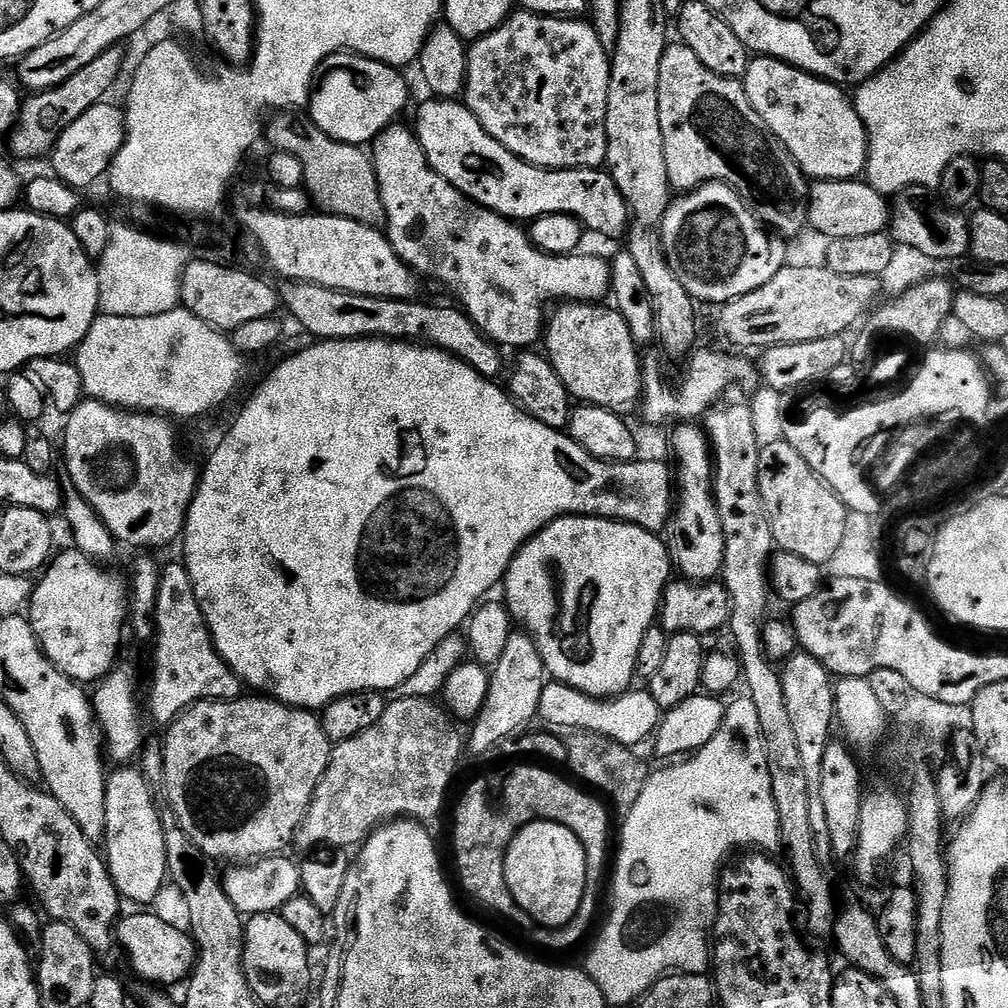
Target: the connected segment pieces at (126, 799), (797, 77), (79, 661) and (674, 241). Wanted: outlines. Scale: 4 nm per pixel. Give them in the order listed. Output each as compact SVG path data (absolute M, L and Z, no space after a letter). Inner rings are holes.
M120 766L115 769L117 772L107 777L106 796L106 828L104 831L102 852L106 857L108 873L116 884L121 897L125 901L133 900L136 906L152 906L156 895L164 888L164 880L169 879L168 859L166 858L166 834L163 830L163 823L159 818L159 810L155 806L150 786L144 777L141 769L136 766Z
M757 55L755 58L749 59L748 72L742 78L742 83L746 94L750 98L750 102L754 106L754 110L762 118L762 122L766 122L768 129L772 131L773 136L783 144L784 149L796 159L796 165L804 171L804 175L817 180L854 180L857 179L865 171L868 163L868 135L862 126L862 118L858 118L858 110L855 103L850 99L843 87L838 84L832 84L828 80L820 80L817 76L811 76L808 72L804 72L801 68L796 68L793 64L787 64L781 60L776 60L773 56Z
M69 550L59 556L60 553L47 565L46 571L39 577L40 584L38 580L33 587L26 615L50 662L54 662L54 666L72 680L92 686L117 667L116 655L120 652L120 643L124 640L126 621L129 619L129 585L86 554Z
M701 184L699 188L677 195L666 210L660 233L670 270L674 270L678 282L682 282L693 300L701 305L722 306L728 300L738 298L742 294L750 294L758 290L758 286L766 286L766 282L770 282L770 278L774 278L774 274L778 274L778 270L786 264L785 241L761 224L759 218L748 209L744 197L728 184Z

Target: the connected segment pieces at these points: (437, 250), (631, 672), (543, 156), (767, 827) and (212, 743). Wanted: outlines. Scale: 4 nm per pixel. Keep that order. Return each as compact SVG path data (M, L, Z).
M397 122L395 124L391 124L389 128L385 130L385 132L379 132L376 136L376 139L372 141L370 145L370 155L372 157L372 164L376 168L376 177L378 178L378 186L380 187L380 193L382 194L382 206L386 210L386 218L388 219L388 223L386 225L386 235L388 237L388 241L392 243L394 246L394 250L398 254L398 258L402 258L402 262L406 262L409 268L412 269L413 272L416 273L417 277L425 278L424 276L429 276L432 280L437 280L438 283L441 284L444 288L449 288L450 291L456 295L455 303L459 305L459 307L463 310L463 312L469 316L469 318L476 323L477 326L482 329L484 335L489 336L499 346L501 349L507 350L507 348L516 348L515 350L528 350L533 346L539 345L541 343L542 337L546 332L546 311L544 312L544 307L547 306L551 300L556 300L555 302L600 302L603 301L605 297L609 295L610 289L612 287L612 265L609 263L607 259L603 260L600 256L580 256L581 254L573 254L571 256L555 256L554 254L550 254L549 252L543 252L536 243L532 241L531 235L527 231L524 232L519 223L514 220L508 220L505 216L500 216L494 210L490 210L486 206L482 206L478 202L474 202L473 200L469 200L468 197L462 195L462 193L456 189L454 186L450 186L450 182L446 182L446 178L442 178L442 174L438 174L433 170L430 165L428 165L428 159L426 158L426 154L422 150L422 146L420 145L420 139L417 138L415 131L411 127L403 128L403 123Z
M559 516L553 524L548 524L538 535L533 536L520 547L520 553L512 559L512 565L509 566L508 573L504 575L502 581L505 596L503 599L506 601L506 607L513 621L517 625L526 626L532 639L535 640L544 659L547 675L553 681L568 684L588 696L597 698L615 698L633 687L632 680L637 679L638 646L642 646L642 638L646 638L646 630L650 630L657 623L660 601L664 599L664 589L668 587L674 572L672 557L668 554L668 545L661 537L659 540L656 536L659 535L655 531L639 528L637 524L602 520L599 516Z
M523 10L513 11L512 15L499 24L490 34L486 34L482 39L475 41L468 50L468 77L466 78L466 86L462 97L463 103L467 104L468 109L474 114L474 118L478 118L478 122L482 122L482 126L486 130L486 134L490 134L490 138L494 138L498 142L502 142L502 146L506 146L506 150L510 150L515 156L521 156L528 164L533 164L539 168L553 168L554 170L566 170L567 168L600 168L608 158L608 135L606 134L606 118L608 117L608 99L610 98L610 74L612 73L612 61L610 59L609 49L602 46L602 42L598 38L596 29L591 23L584 18L565 18L563 16L539 16L533 12Z
M747 698L729 703L724 709L724 721L718 726L718 734L706 742L699 752L689 755L683 762L676 762L673 768L664 768L661 772L653 771L644 784L642 794L638 794L638 802L623 817L624 825L620 828L620 853L616 856L616 877L612 880L612 913L596 940L596 945L588 952L588 965L586 971L592 981L602 990L604 999L609 1005L632 1004L635 1005L645 994L652 991L658 981L669 974L704 974L710 968L710 937L712 926L716 922L716 911L720 901L720 874L729 859L728 852L735 848L748 848L744 850L772 850L779 849L780 828L776 824L776 807L774 794L770 786L770 770L766 762L764 749L764 735L758 726L758 710L754 710L754 702Z
M244 694L238 700L199 700L191 704L187 710L180 713L170 725L172 744L170 740L170 754L165 758L166 785L170 790L170 807L173 808L176 820L181 830L206 853L214 862L229 860L232 866L239 866L249 862L264 859L266 856L279 856L285 851L284 847L296 839L302 822L308 813L310 802L318 790L318 782L326 774L328 764L332 760L333 741L324 733L320 724L320 717L315 711L306 708L294 708L290 704L283 704L281 700L274 700L264 694Z

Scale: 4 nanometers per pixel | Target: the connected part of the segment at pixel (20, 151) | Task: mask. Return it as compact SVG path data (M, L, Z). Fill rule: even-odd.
M117 46L98 54L94 62L89 62L87 66L82 66L78 74L70 74L66 82L62 82L56 88L47 88L44 92L37 92L29 95L20 105L20 114L16 117L16 127L10 133L12 140L11 155L17 161L36 160L39 156L47 157L51 153L52 147L58 142L62 130L70 126L90 106L101 103L104 93L117 82L123 70L124 48Z

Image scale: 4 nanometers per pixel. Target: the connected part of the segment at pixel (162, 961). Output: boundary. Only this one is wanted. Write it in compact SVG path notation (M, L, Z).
M136 910L133 916L125 915L116 926L116 938L126 957L126 964L133 968L144 980L149 980L152 986L168 986L164 984L180 984L191 977L198 955L198 945L187 931L175 928L168 920L163 920L160 916L155 916L152 910Z

